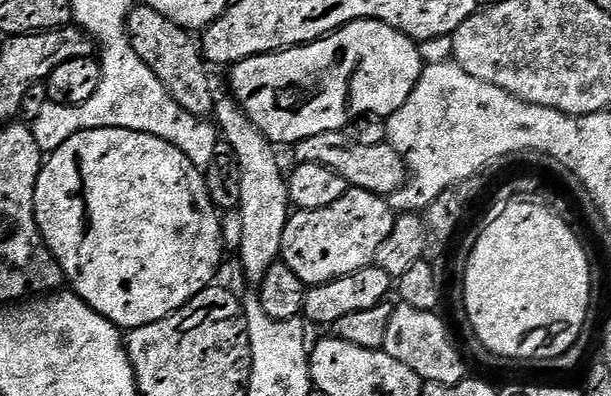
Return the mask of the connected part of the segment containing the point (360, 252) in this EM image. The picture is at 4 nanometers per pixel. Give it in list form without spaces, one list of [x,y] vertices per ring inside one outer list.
[[[352,188],[328,207],[297,209],[284,229],[280,258],[305,287],[322,286],[373,265],[380,245],[391,236],[393,223],[394,211],[387,197]]]

